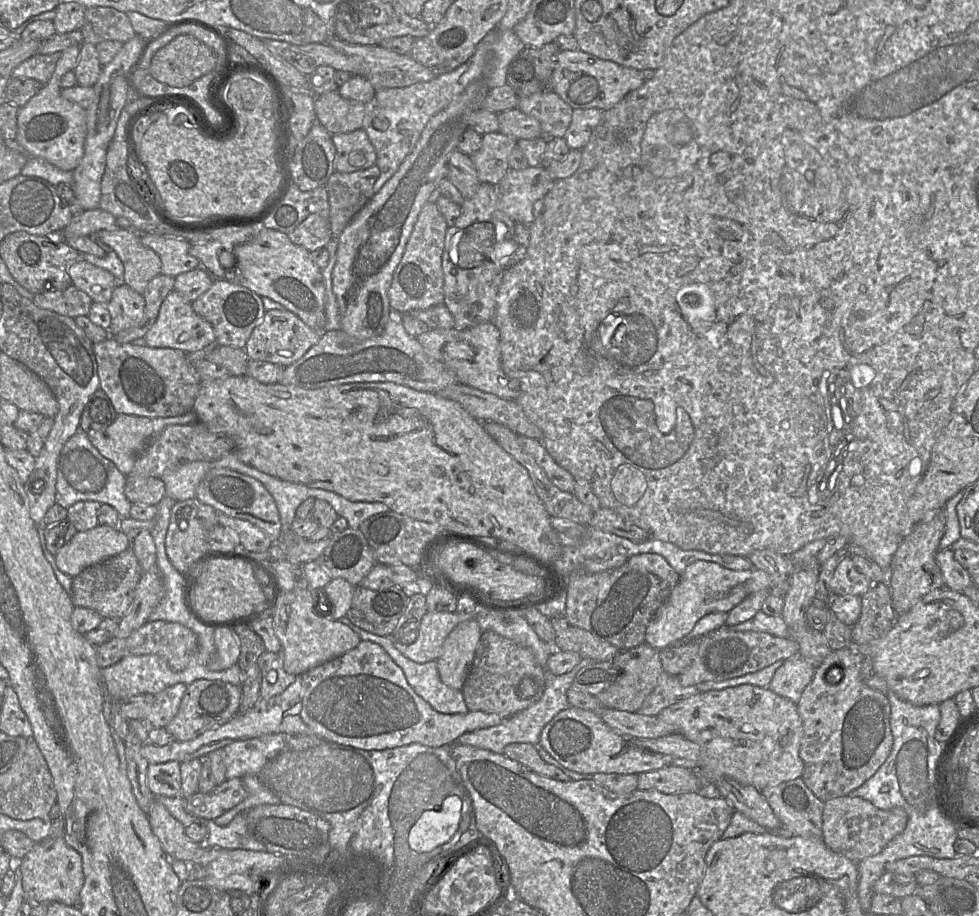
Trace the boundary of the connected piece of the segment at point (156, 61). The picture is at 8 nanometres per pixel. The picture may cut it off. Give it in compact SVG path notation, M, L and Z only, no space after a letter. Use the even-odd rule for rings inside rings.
M179 35L152 57L149 73L171 87L186 87L216 67L213 50L191 35Z

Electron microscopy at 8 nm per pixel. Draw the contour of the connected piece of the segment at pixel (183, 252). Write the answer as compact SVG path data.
M152 233L139 234L142 244L159 255L162 262L161 274L176 277L201 267L200 261L190 254L191 244L187 239Z

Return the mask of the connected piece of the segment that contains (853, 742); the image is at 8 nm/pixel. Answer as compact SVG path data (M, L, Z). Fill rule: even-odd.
M848 646L831 653L816 667L812 681L804 689L797 703L803 724L800 757L804 762L802 780L813 794L823 802L849 795L871 778L888 758L893 746L890 727L891 707L882 692L865 685L861 680L861 666L864 655L854 646ZM833 666L843 669L843 679L838 684L826 681L826 673Z

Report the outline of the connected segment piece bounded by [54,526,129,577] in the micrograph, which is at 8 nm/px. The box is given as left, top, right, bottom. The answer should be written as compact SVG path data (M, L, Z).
M96 526L79 532L54 555L57 568L75 577L84 569L116 556L129 547L126 534L111 527Z

